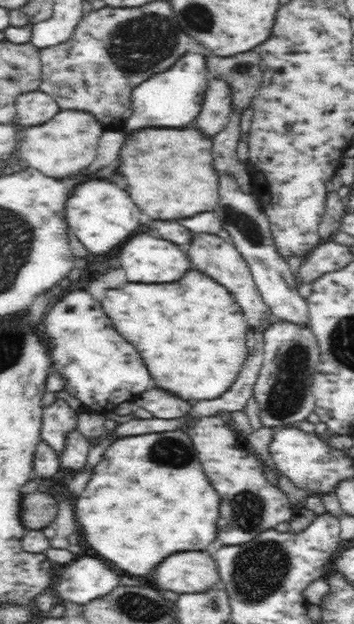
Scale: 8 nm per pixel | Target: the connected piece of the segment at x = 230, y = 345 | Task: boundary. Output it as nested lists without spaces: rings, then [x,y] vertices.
[[[194,266],[175,282],[126,283],[120,289],[108,289],[100,302],[119,335],[140,351],[156,385],[170,389],[170,393],[178,394],[180,398],[190,402],[214,399],[228,391],[244,367],[248,357],[247,316],[240,310],[234,294]]]

